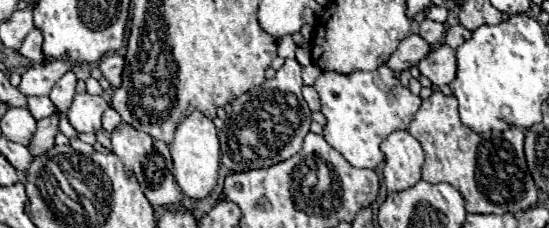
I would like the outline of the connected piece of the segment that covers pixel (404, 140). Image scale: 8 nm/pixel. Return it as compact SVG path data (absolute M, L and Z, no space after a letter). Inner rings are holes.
M408 130L392 132L380 146L384 154L384 182L388 192L412 188L420 180L424 150Z

